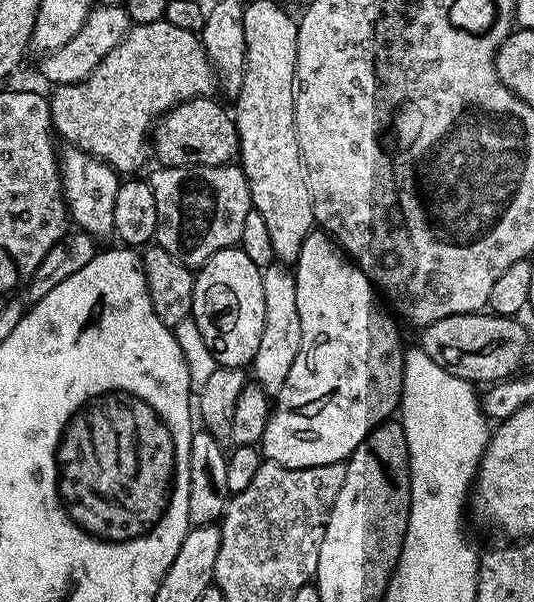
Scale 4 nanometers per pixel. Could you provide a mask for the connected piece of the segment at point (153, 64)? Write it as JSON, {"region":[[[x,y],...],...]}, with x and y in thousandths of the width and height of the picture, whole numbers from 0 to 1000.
{"region":[[[305,33],[296,38],[247,42],[228,66],[208,81],[191,105],[161,131],[129,141],[109,141],[96,150],[90,176],[97,211],[127,233],[137,248],[152,248],[195,267],[227,291],[247,291],[281,261],[281,223],[294,201],[326,174],[339,174],[365,161],[391,159],[408,136],[397,106],[369,56],[341,51],[326,38]]]}

